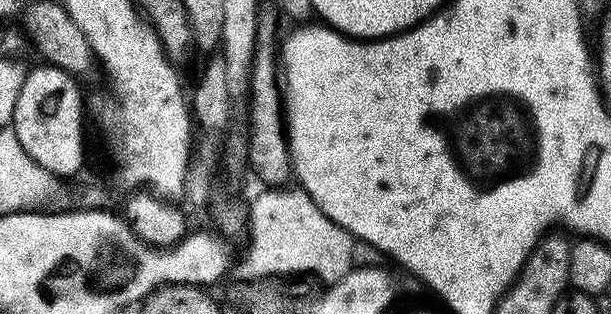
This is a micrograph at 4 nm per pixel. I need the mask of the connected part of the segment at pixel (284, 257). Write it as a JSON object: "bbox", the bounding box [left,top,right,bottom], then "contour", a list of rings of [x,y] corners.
{"bbox":[229,186,353,286],"contour":[[[298,186],[267,188],[263,191],[247,210],[247,232],[251,234],[249,248],[243,258],[234,263],[229,276],[249,276],[256,280],[311,274],[330,286],[353,270],[353,235],[333,223],[307,191]]]}

